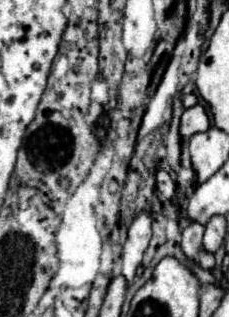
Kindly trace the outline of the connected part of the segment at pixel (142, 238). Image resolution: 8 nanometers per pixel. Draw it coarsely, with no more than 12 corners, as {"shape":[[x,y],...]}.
{"shape":[[141,211],[123,245],[123,275],[135,277],[149,241],[151,213]]}

